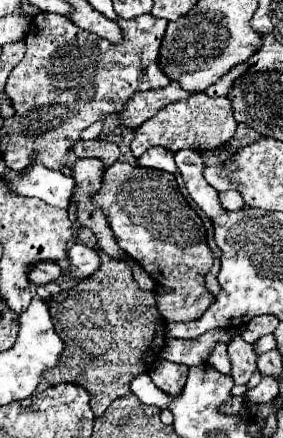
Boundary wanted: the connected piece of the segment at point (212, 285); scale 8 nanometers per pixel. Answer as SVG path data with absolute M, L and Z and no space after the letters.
M216 258L213 263L213 268L207 274L207 289L213 294L217 294L221 288L219 288L219 280L217 280L217 274L220 271L220 259Z

